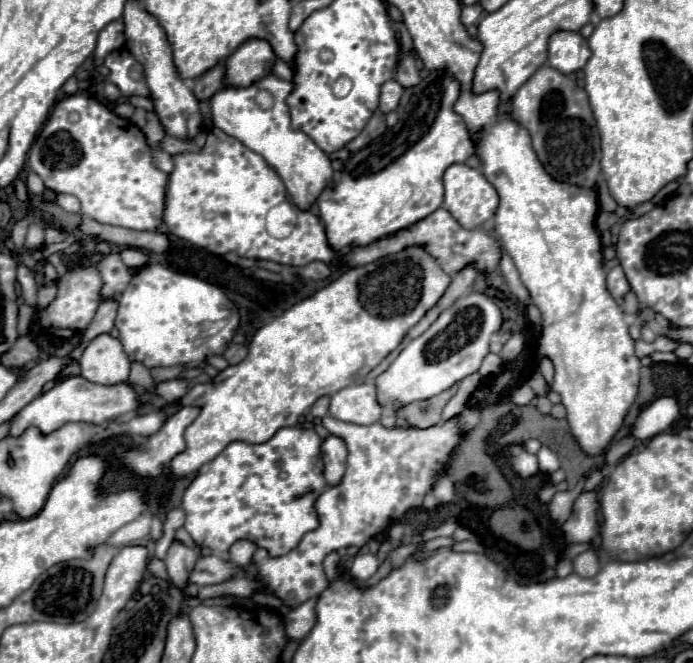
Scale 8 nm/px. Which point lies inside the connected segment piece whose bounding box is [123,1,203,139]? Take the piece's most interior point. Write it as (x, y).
(175, 105)

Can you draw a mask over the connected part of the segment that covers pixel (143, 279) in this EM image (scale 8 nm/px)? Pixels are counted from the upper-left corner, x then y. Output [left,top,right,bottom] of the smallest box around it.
[115,263,239,369]

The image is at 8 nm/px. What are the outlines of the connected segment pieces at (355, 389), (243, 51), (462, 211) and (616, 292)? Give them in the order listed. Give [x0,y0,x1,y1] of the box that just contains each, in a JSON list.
[[329,381,383,425],[225,39,277,87],[443,163,499,229],[607,265,631,299]]

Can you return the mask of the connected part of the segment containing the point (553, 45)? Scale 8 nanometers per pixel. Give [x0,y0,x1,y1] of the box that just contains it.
[547,33,591,73]

